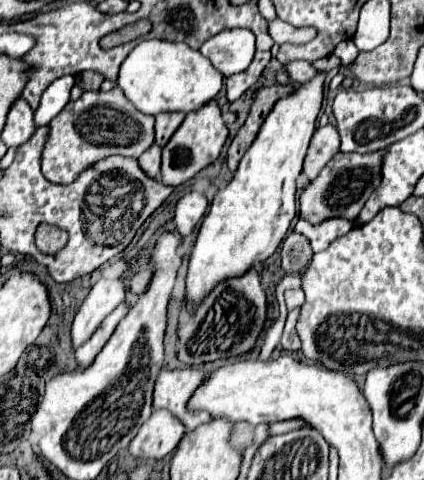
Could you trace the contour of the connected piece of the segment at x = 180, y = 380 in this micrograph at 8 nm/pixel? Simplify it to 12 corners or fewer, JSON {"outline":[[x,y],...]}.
{"outline":[[161,370],[153,408],[165,408],[187,430],[211,422],[187,412],[205,370]]}

